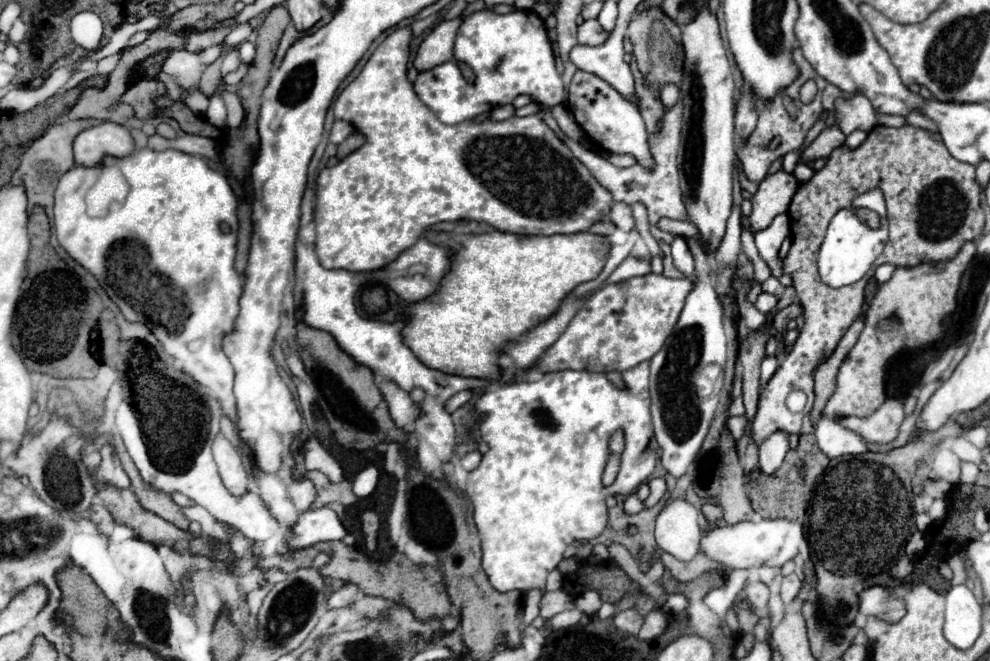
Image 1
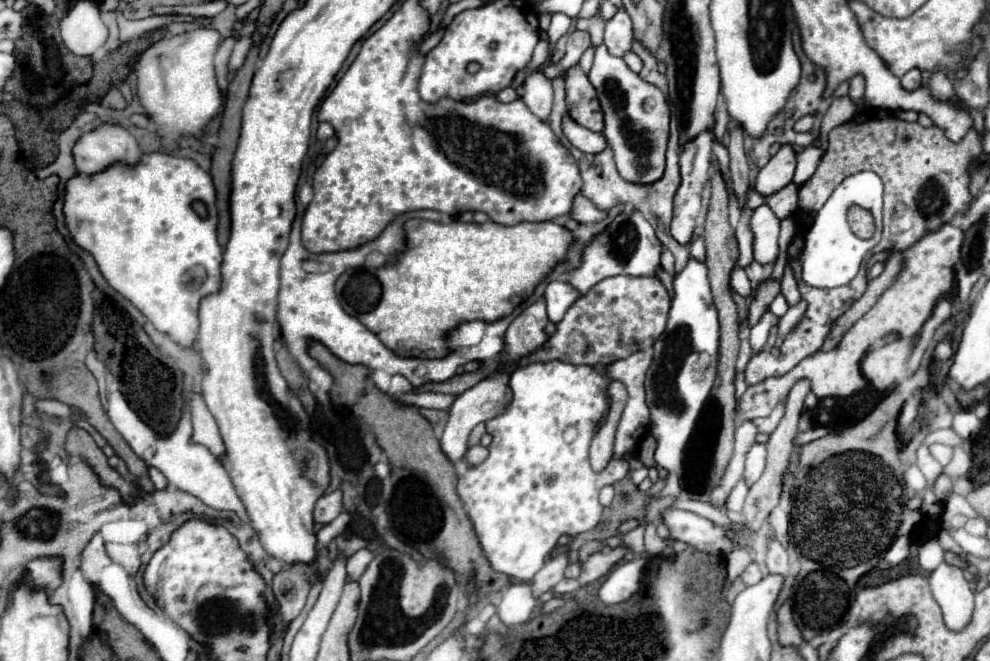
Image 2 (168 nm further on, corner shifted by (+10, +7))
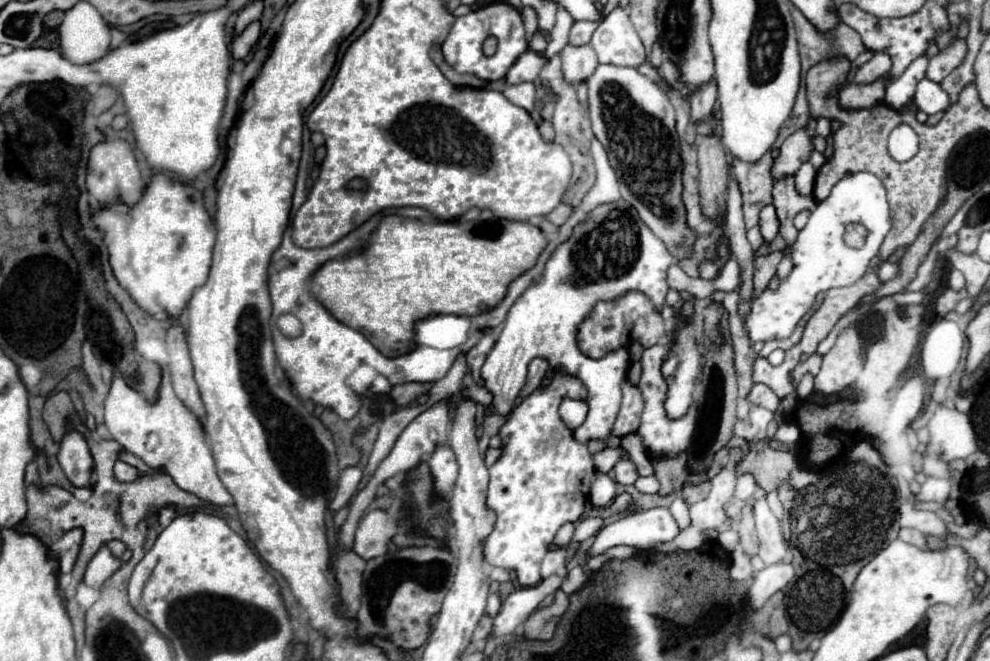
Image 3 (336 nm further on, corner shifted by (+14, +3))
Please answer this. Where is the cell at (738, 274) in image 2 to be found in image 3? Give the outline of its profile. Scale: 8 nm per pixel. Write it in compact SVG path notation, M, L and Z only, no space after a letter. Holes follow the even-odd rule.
M734 257L728 259L722 273L712 283L714 283L714 289L720 289L720 291L738 289L738 285L740 285L740 269L738 269L738 263L734 261Z

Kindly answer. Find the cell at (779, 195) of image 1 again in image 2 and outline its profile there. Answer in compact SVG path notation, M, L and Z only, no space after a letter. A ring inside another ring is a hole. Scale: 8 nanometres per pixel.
M782 145L780 151L760 169L754 189L764 197L778 193L780 189L792 183L794 167L796 167L796 153L792 151L790 145Z

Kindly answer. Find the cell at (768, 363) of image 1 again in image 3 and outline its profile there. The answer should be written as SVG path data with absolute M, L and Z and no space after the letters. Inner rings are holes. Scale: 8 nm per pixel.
M852 173L840 179L830 191L830 195L816 205L806 227L798 233L792 245L794 269L790 271L790 275L780 281L780 287L776 291L764 289L754 299L750 317L746 319L746 331L750 341L772 341L790 337L798 321L812 309L820 291L852 285L866 273L870 259L878 253L890 227L892 221L886 201L886 189L876 175ZM850 223L860 223L868 229L866 243L860 249L846 247L846 243L842 241L844 229Z

